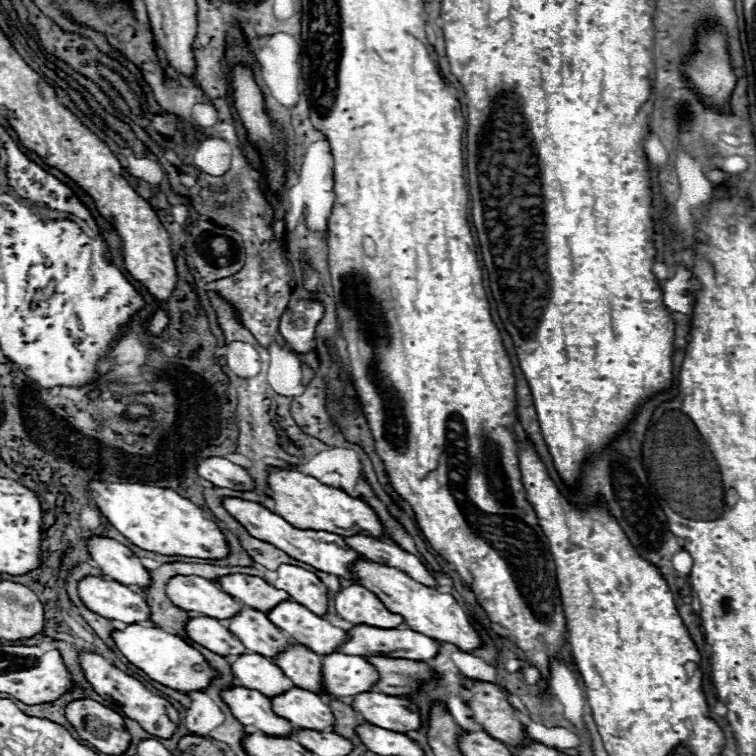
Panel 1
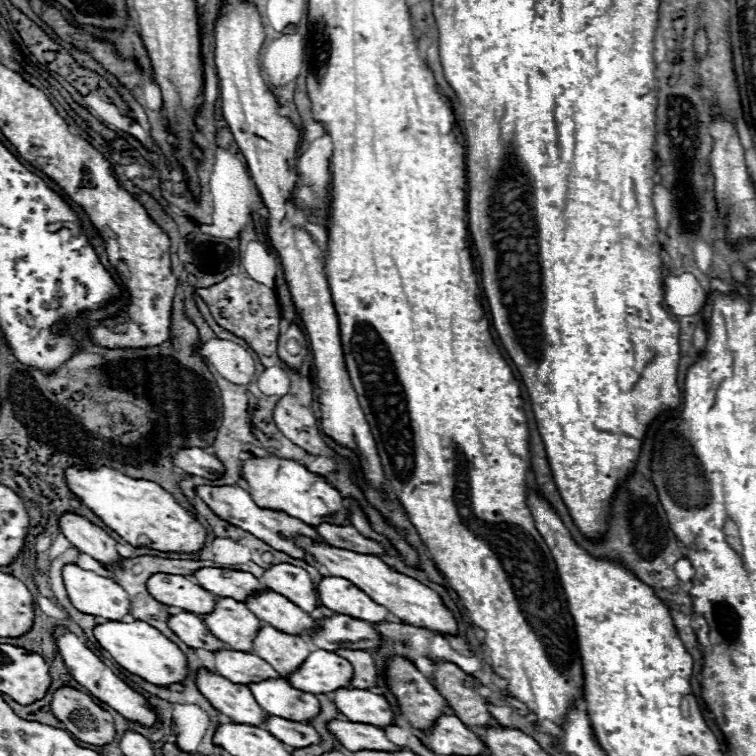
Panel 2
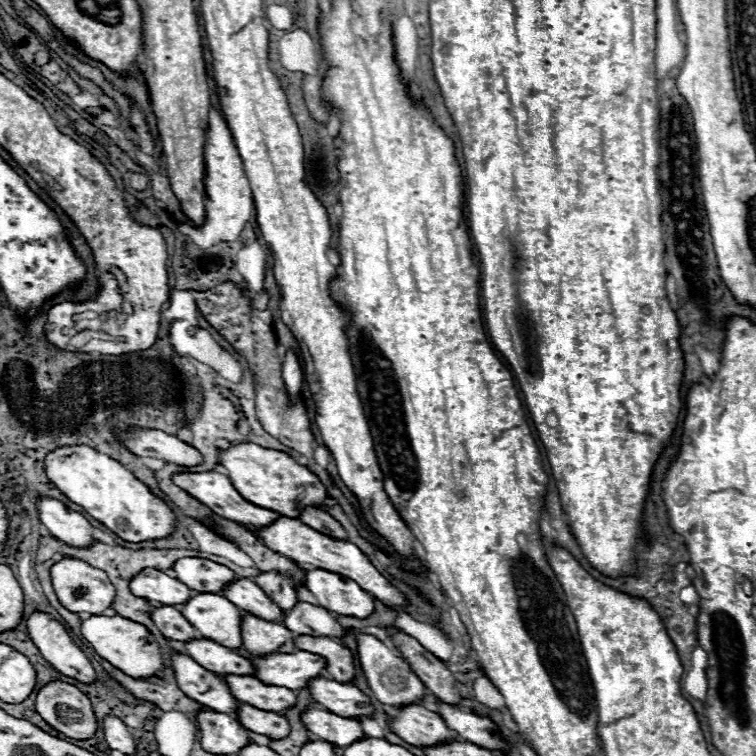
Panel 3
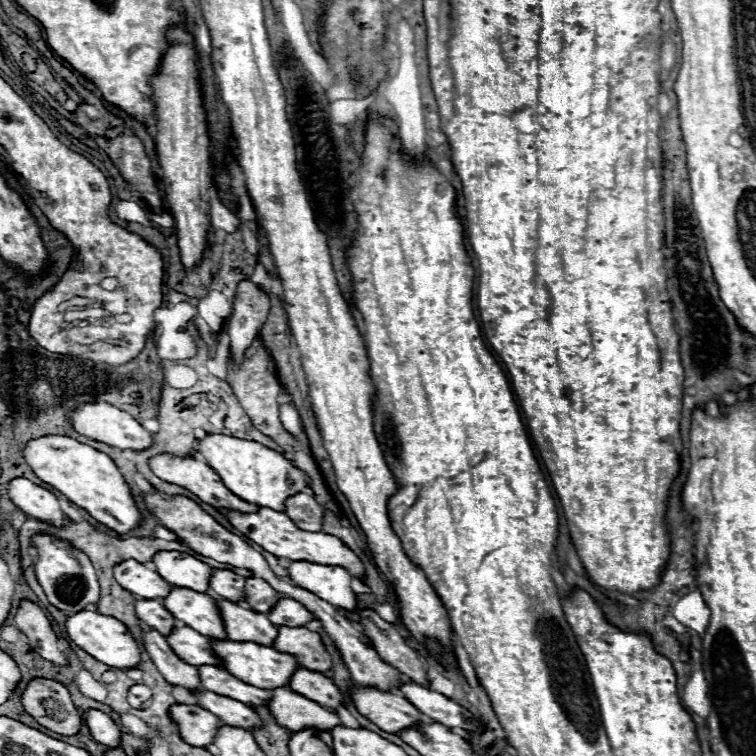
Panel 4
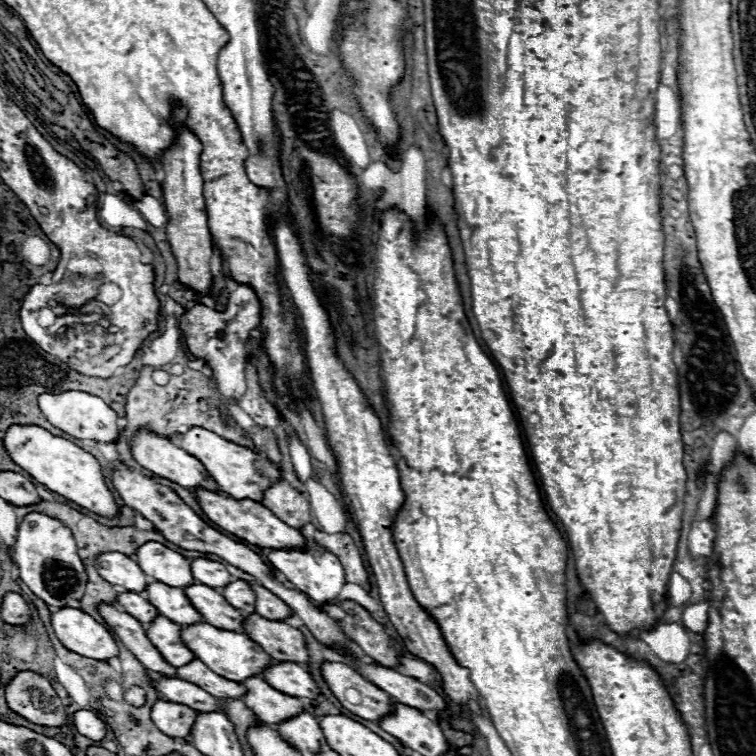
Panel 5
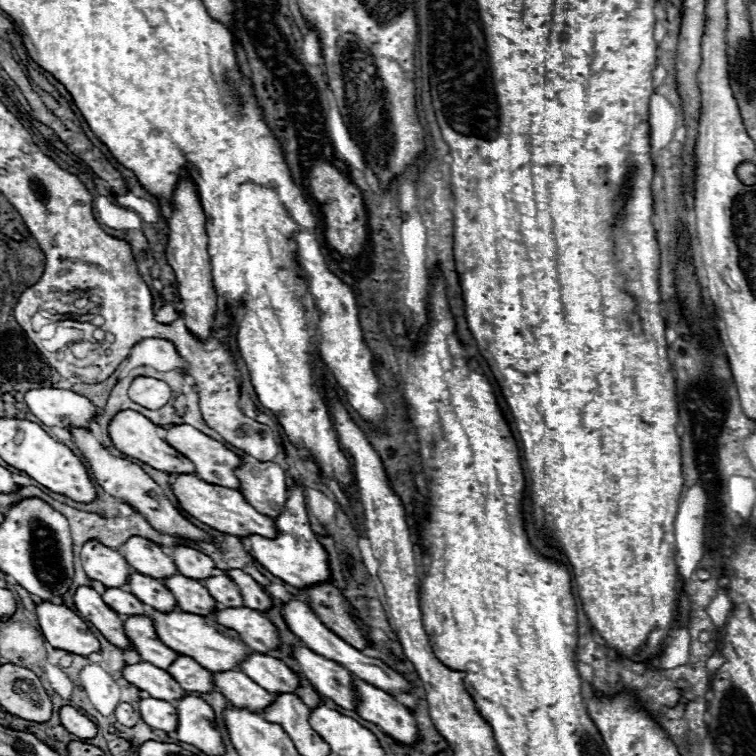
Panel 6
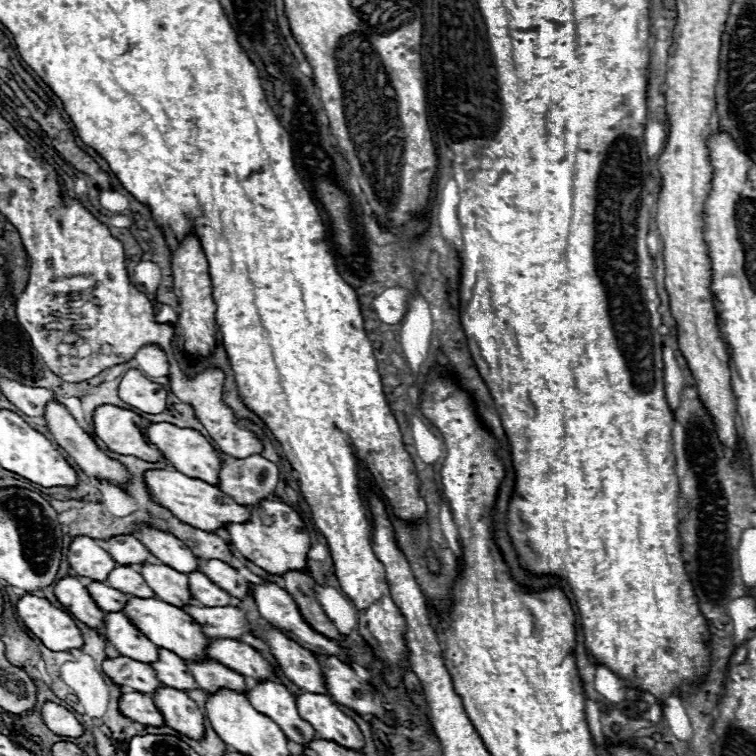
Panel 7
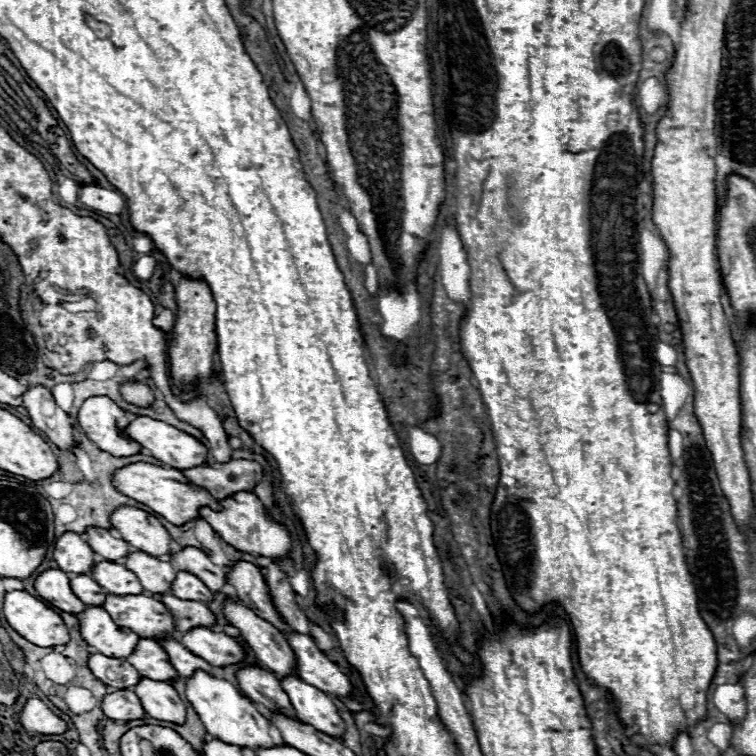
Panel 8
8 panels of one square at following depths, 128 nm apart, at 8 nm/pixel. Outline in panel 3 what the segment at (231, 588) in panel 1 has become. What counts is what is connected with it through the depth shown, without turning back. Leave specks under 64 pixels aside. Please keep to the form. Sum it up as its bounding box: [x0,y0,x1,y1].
[172,558,238,592]

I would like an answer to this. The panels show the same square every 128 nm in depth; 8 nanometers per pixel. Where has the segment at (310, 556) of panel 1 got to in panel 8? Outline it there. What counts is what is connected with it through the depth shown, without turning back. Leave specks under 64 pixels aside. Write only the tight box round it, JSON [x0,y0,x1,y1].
[78,396,142,456]

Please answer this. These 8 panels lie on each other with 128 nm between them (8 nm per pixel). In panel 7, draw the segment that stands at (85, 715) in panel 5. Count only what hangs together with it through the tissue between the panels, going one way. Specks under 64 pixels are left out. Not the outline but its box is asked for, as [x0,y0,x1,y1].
[42,702,84,738]

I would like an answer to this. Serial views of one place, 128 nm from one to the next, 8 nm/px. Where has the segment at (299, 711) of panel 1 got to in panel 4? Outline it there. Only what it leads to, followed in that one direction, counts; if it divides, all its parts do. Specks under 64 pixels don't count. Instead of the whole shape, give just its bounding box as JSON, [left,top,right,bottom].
[200,666,272,706]

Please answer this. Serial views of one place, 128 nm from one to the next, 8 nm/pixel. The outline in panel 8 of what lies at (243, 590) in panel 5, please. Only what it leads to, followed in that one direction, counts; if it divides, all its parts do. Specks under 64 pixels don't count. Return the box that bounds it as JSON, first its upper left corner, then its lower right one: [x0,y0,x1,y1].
[172,572,214,604]

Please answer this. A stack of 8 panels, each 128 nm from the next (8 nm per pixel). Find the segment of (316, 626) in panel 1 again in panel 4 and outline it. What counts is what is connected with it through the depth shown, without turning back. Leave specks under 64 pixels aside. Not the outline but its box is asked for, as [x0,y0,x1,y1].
[210,570,246,602]

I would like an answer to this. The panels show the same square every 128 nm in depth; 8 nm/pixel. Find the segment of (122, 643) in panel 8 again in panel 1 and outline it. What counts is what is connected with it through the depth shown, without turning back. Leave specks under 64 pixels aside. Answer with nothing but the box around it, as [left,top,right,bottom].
[232,654,294,698]

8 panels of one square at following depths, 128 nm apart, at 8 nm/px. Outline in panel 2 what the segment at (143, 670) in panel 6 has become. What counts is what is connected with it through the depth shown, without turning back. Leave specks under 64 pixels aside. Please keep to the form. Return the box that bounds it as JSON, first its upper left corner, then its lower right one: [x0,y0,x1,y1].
[264,716,322,748]

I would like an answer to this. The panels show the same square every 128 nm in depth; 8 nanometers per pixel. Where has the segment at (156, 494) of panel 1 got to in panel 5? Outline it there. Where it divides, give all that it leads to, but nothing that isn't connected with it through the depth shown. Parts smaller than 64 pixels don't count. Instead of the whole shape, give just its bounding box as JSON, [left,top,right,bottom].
[4,424,120,518]

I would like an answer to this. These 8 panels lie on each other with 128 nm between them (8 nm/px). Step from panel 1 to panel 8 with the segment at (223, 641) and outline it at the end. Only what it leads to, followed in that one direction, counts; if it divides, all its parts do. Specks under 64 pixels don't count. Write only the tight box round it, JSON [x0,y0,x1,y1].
[70,574,106,606]

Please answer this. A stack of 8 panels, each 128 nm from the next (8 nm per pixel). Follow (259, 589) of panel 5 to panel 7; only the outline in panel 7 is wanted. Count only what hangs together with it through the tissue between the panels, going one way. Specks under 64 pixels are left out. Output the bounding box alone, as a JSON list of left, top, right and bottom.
[200,560,250,600]

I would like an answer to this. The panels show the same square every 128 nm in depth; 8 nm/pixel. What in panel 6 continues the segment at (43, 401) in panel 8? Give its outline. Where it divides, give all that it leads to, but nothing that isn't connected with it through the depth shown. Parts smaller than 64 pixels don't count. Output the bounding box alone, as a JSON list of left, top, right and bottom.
[70,428,212,542]

